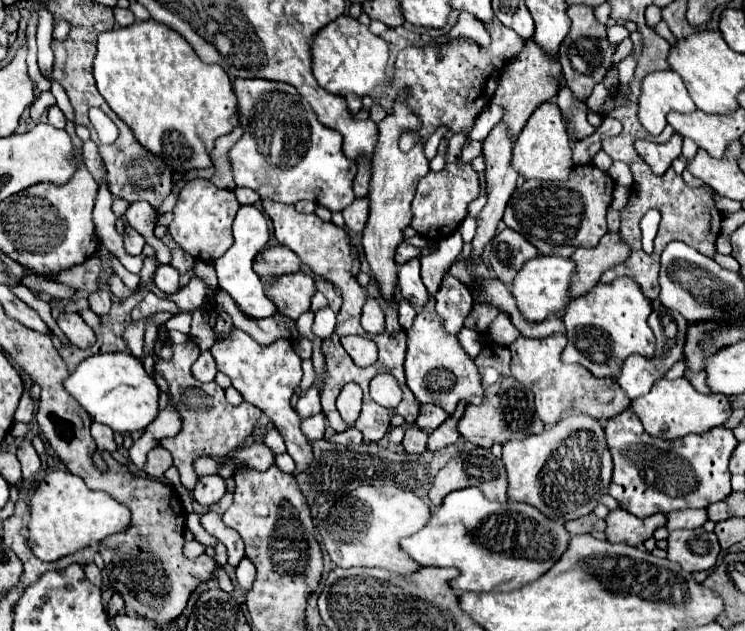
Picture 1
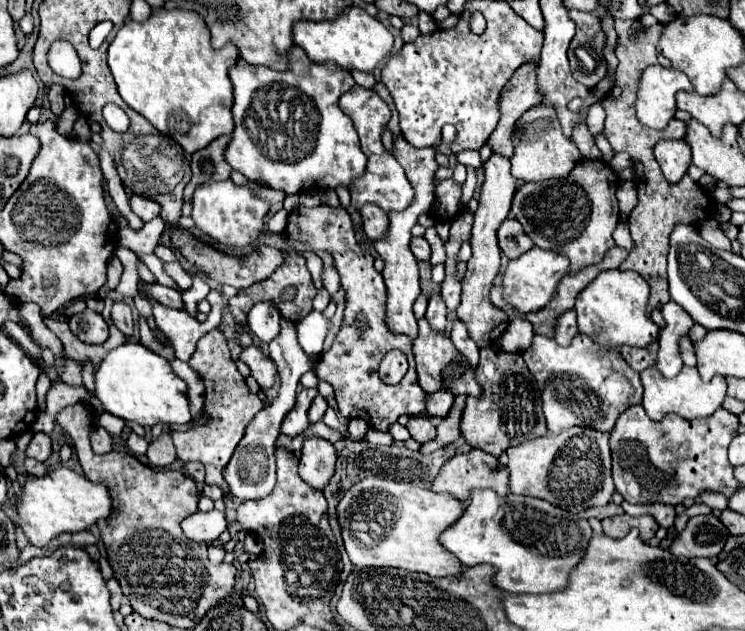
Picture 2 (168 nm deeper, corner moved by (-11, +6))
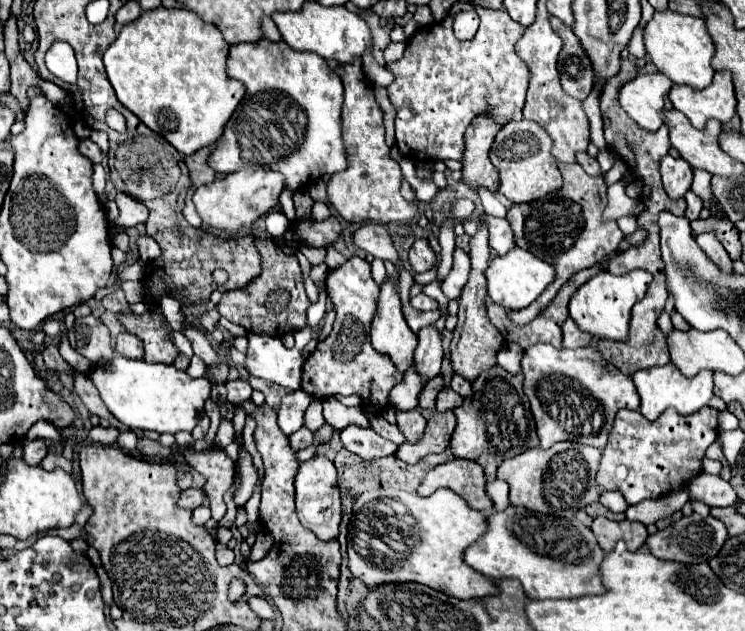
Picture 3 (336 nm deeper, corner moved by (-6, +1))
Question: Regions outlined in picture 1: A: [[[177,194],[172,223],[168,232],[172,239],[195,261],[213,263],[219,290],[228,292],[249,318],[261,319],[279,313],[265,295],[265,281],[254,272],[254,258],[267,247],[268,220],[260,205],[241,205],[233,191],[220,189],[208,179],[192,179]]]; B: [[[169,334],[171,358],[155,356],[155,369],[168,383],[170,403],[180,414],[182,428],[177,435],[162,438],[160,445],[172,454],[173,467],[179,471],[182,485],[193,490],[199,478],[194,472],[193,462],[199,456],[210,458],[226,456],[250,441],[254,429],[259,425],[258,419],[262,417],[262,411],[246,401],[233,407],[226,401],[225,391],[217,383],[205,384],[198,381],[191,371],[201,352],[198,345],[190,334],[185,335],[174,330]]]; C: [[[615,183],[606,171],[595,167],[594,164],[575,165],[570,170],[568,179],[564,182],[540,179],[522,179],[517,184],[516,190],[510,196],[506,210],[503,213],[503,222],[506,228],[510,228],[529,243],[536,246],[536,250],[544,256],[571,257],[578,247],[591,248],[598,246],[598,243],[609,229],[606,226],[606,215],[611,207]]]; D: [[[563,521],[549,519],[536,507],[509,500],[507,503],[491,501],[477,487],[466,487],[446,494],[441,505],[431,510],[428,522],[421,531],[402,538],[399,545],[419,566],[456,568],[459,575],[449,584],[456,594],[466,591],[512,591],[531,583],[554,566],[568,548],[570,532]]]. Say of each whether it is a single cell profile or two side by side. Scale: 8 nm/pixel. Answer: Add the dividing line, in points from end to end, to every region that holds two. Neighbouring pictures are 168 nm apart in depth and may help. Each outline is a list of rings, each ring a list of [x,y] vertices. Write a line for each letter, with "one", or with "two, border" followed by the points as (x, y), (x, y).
A: two, border (241, 205), (236, 211), (232, 223), (233, 242), (213, 264)
B: one
C: one
D: one

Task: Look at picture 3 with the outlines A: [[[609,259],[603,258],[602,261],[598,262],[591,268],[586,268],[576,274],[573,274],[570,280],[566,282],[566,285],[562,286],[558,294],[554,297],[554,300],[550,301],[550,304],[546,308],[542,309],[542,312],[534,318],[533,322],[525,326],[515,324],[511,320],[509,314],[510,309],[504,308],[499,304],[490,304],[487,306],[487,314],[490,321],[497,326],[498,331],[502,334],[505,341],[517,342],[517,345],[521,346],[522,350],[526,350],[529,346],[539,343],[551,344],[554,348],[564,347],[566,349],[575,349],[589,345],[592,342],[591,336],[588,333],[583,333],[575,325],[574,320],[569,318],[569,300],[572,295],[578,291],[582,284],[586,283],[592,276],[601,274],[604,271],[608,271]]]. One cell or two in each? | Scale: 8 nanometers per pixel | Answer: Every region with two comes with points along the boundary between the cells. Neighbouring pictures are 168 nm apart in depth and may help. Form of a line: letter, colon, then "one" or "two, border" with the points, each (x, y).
A: two, border (568, 318), (560, 326), (562, 346)

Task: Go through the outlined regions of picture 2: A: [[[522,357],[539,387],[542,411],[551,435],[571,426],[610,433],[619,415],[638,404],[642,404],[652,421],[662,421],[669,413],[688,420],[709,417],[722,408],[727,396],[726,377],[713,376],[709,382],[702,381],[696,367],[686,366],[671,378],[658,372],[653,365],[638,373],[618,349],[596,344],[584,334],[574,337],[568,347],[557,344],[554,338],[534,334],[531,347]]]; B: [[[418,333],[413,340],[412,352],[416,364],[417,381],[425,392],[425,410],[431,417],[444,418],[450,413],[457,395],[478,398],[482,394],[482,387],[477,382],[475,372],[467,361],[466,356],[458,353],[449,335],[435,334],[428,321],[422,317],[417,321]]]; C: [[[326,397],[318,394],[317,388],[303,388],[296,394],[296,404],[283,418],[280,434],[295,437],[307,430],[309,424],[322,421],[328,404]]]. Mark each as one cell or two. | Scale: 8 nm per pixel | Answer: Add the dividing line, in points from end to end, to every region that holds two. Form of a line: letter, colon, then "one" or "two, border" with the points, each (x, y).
A: two, border (640, 373), (643, 388), (642, 403)
B: two, border (426, 394), (435, 390), (446, 389), (455, 396)
C: two, border (318, 394), (308, 408), (307, 420), (310, 423)

